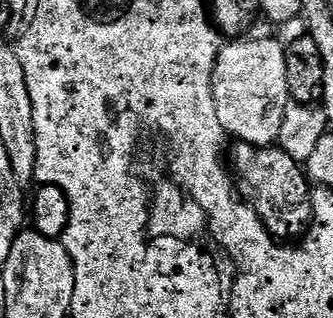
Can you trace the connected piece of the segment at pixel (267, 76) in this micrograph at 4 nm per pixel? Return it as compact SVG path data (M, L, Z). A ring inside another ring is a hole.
M257 37L237 45L237 61L218 57L213 72L213 98L219 123L230 138L268 149L278 144L284 111L291 102L287 83L286 46L273 37Z

